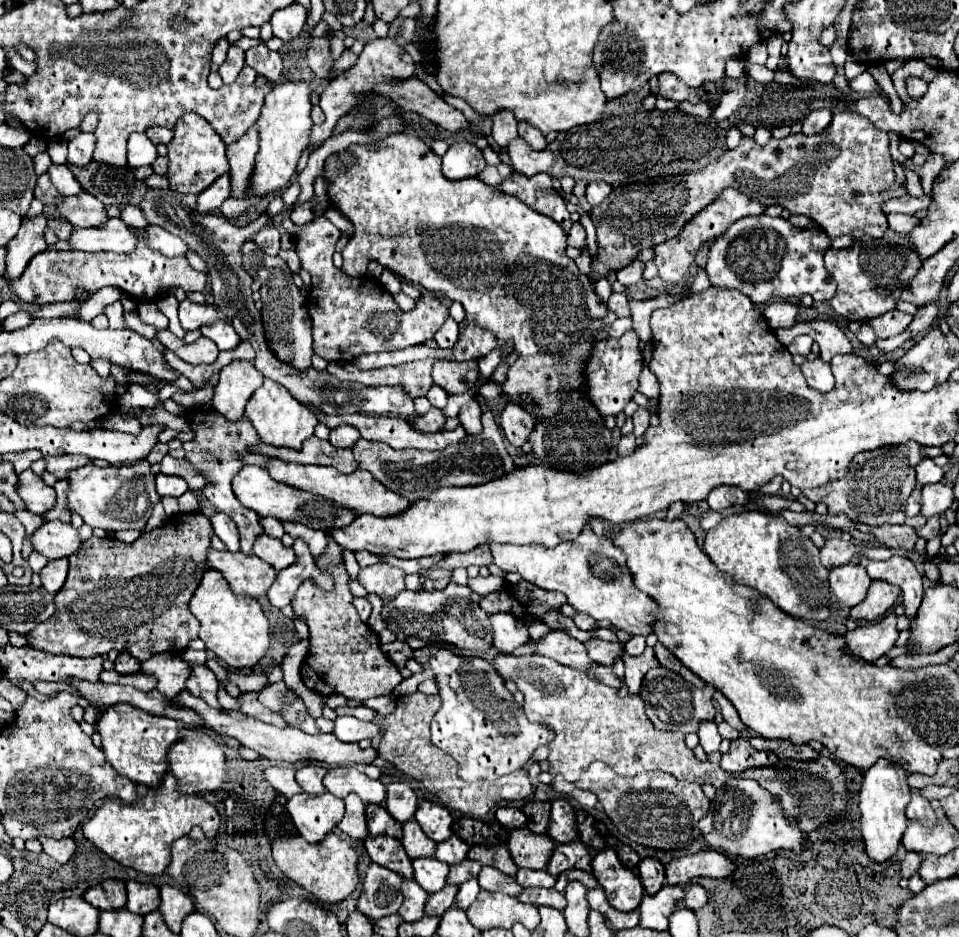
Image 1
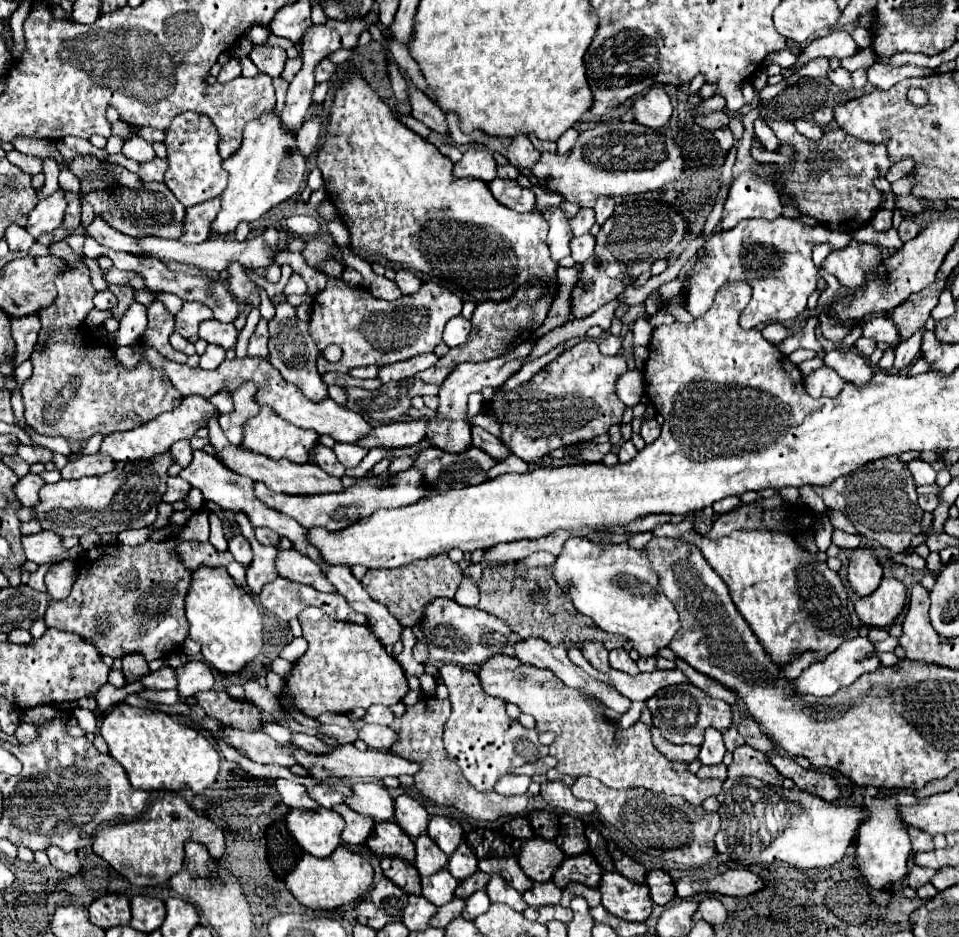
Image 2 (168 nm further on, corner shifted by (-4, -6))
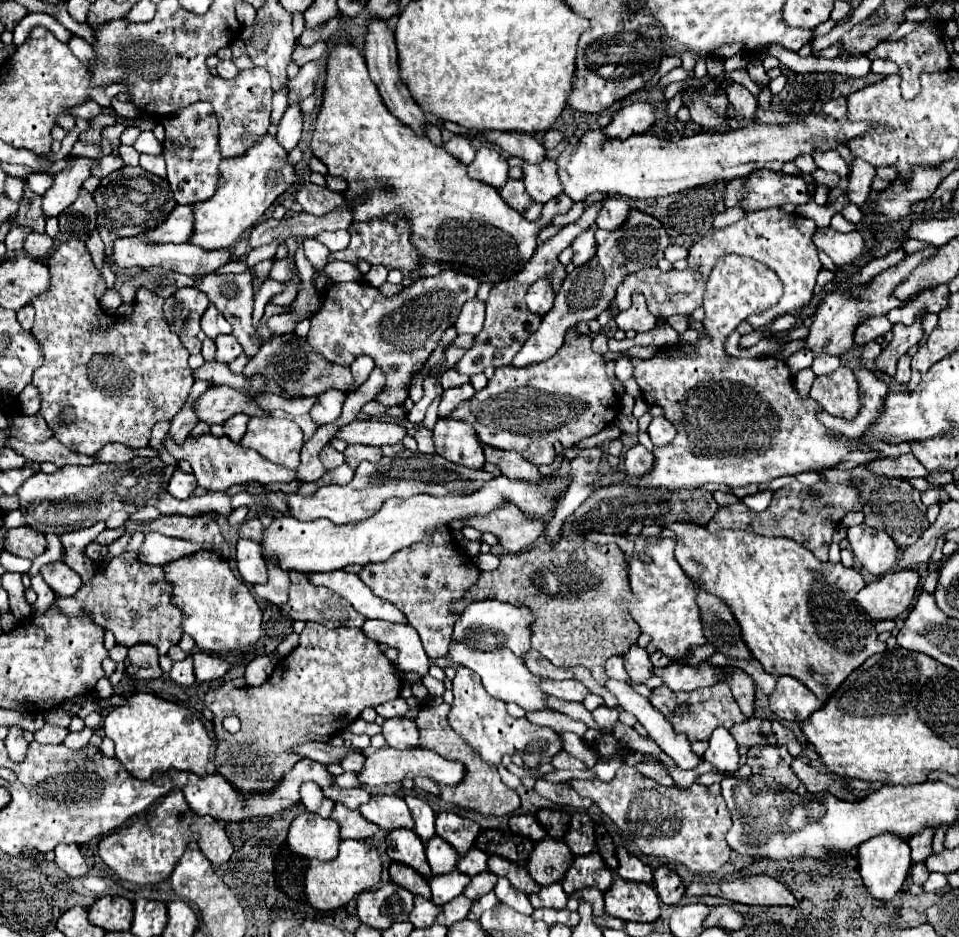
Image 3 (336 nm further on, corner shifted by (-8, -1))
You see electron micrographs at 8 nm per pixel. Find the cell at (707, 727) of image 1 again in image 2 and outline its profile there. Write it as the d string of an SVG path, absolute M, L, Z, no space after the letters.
M707 728L705 730L705 742L701 744L699 760L703 764L719 764L723 760L723 754L725 754L725 746L721 740L721 732L715 728Z

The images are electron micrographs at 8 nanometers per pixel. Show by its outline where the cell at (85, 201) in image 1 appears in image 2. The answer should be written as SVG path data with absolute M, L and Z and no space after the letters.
M95 216L91 224L85 226L85 232L89 236L93 236L99 244L111 248L111 250L123 250L123 252L131 252L131 254L141 254L141 250L135 244L133 236L125 236L121 232L117 232L115 228L111 228L109 224L105 224L103 216Z

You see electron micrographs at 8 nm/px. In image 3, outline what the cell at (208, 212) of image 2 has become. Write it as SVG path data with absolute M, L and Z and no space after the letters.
M177 205L173 209L173 215L161 227L155 227L153 231L145 231L143 239L149 239L149 243L185 243L193 233L193 209L191 205Z

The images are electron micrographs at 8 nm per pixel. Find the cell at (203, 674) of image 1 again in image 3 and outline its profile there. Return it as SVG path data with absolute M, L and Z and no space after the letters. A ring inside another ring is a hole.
M307 623L301 641L295 651L291 651L285 659L277 663L273 675L259 687L235 687L231 681L223 683L217 689L209 689L205 693L205 707L213 713L213 731L215 731L215 761L217 773L225 777L229 783L241 789L241 795L251 795L255 791L273 791L277 783L283 779L285 771L293 767L301 759L301 755L293 753L293 747L303 741L323 741L345 731L349 723L353 723L365 707L377 707L389 699L399 697L401 681L397 677L397 669L389 659L381 653L379 645L365 637L361 629L327 629L319 623ZM227 715L237 715L241 719L241 731L231 735L223 729L221 721Z

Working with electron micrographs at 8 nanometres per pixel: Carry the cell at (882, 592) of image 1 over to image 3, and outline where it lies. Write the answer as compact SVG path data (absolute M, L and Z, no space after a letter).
M915 569L889 571L861 589L857 595L857 603L875 621L897 619L903 611L909 609L917 585L919 573Z

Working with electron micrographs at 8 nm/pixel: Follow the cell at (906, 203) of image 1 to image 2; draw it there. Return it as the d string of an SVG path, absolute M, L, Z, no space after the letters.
M881 208L879 212L875 212L871 226L873 226L875 230L879 230L879 232L889 230L889 228L893 226L893 214L891 214L887 208Z

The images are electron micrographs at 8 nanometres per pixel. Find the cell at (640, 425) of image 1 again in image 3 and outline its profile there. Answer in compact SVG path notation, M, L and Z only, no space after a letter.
M655 417L653 423L649 425L647 429L651 441L655 447L663 447L663 445L669 445L673 441L673 437L677 435L675 427L665 419L665 417Z

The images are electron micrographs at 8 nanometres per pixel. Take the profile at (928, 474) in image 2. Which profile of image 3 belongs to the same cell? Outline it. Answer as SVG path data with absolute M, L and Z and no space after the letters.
M913 453L899 455L899 457L877 457L869 461L869 467L877 471L877 475L889 475L889 477L927 477L927 469L919 463L919 459Z

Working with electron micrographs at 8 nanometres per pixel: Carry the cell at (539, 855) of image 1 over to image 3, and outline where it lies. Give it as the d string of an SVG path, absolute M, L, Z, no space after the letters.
M543 839L535 843L535 849L527 861L527 871L539 885L553 885L565 877L565 871L571 867L573 859L575 857L565 841Z

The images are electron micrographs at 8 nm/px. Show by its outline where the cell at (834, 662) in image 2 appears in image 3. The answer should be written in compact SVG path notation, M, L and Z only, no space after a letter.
M779 677L775 691L769 695L769 707L779 719L801 723L813 711L821 709L823 703L807 687L797 683L797 679Z

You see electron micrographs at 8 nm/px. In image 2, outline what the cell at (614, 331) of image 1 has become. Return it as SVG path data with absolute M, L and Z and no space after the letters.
M609 334L603 342L599 342L599 348L601 352L605 354L617 354L621 350L621 344L623 344L623 336L621 334Z

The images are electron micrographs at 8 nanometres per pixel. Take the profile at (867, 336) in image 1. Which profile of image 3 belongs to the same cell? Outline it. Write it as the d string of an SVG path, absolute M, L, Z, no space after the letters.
M871 341L871 343L863 345L863 351L861 351L861 359L865 359L865 361L875 361L879 353L881 353L881 345L879 345L877 341Z

